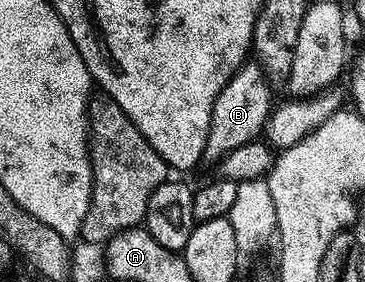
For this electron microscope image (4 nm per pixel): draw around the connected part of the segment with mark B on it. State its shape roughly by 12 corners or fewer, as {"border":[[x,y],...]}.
{"border":[[245,62],[218,94],[203,159],[265,131],[267,73]]}

